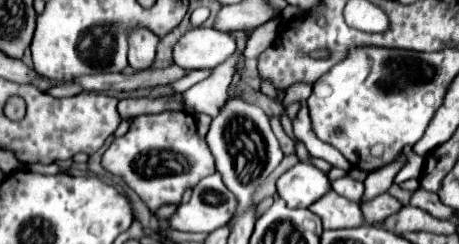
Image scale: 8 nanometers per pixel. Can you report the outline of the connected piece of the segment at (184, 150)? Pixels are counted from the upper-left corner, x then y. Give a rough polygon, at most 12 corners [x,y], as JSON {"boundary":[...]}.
{"boundary":[[186,111],[134,117],[106,149],[150,211],[216,171]]}

